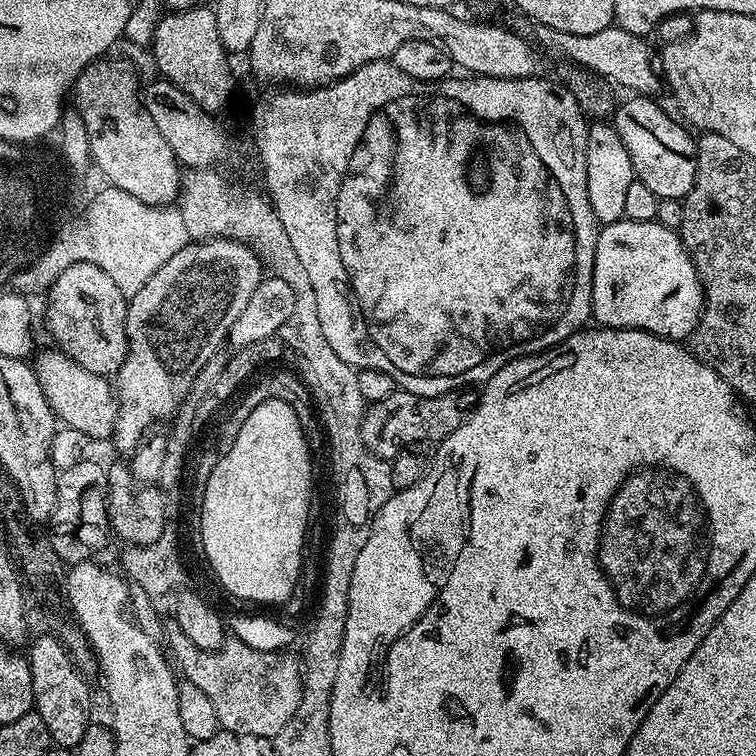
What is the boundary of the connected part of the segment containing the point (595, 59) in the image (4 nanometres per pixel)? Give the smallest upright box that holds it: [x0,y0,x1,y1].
[531,23,662,96]

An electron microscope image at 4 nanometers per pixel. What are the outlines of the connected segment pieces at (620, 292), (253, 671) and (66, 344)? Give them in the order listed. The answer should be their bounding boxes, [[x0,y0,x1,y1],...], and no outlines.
[[591,219,704,342],[163,622,304,738],[46,261,128,378]]

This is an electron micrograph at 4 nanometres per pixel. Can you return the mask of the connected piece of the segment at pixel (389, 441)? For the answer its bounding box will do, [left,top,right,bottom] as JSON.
[362,390,477,461]

